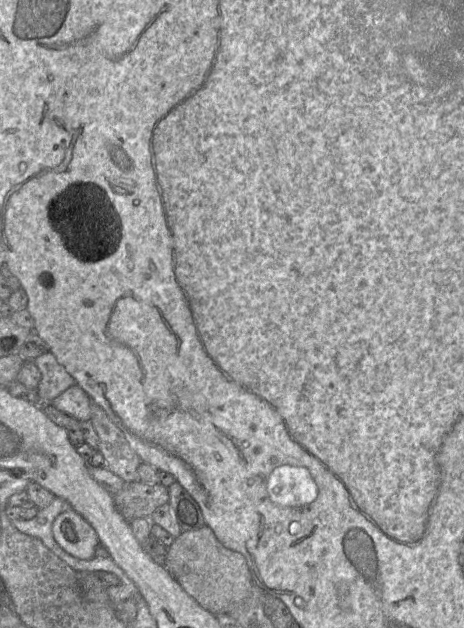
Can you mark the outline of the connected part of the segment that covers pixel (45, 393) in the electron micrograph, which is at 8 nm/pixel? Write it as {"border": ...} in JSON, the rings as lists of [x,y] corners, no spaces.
{"border":[[[51,352],[38,356],[34,363],[41,372],[37,388],[41,405],[50,404],[68,388],[76,385],[74,378],[58,363]]]}

